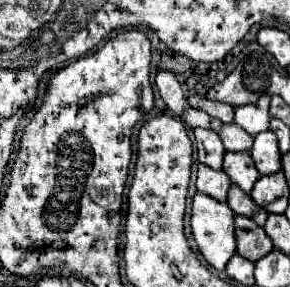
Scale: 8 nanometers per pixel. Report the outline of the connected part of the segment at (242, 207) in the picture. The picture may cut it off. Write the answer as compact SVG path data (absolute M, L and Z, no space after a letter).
M231 187L229 189L229 197L227 197L227 205L233 209L233 213L235 215L243 215L243 217L249 217L249 219L253 219L257 225L265 225L265 219L267 219L267 211L263 211L257 203L253 203L253 199L247 195L247 193L243 193L243 191L239 191L239 187Z

